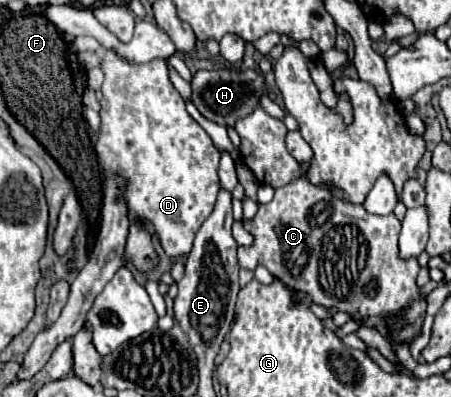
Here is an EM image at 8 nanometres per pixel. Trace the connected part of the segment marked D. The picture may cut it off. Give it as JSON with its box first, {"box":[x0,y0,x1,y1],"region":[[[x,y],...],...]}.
{"box":[95,50,219,256],"region":[[[109,50],[101,52],[101,70],[105,82],[101,86],[101,132],[95,140],[97,156],[105,172],[121,174],[129,180],[127,204],[131,218],[147,220],[163,250],[169,256],[187,256],[193,246],[193,236],[203,220],[213,212],[217,190],[219,190],[219,150],[209,134],[187,114],[181,94],[175,90],[167,76],[167,62],[157,58],[149,64],[127,64],[117,60]]]}

